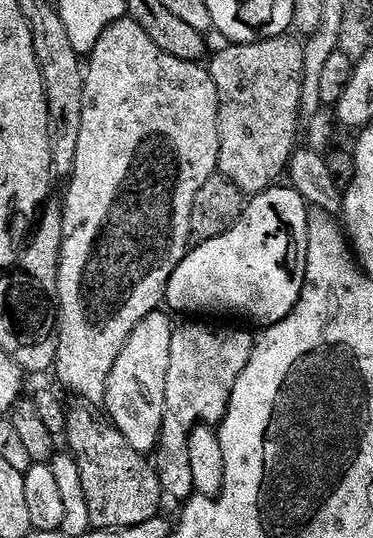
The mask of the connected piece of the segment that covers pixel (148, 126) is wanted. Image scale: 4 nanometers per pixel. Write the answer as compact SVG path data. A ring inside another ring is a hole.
M123 18L117 23L111 23L102 33L102 37L98 37L98 45L94 45L92 54L86 59L86 74L84 77L84 108L82 109L82 133L78 133L78 153L76 160L72 166L72 173L67 180L68 193L62 202L62 214L64 217L64 241L60 250L60 269L58 279L58 338L56 344L56 361L54 364L54 375L60 378L60 383L68 391L73 391L80 399L85 399L88 403L103 404L106 397L106 385L110 381L110 373L114 369L114 361L118 361L118 353L122 353L122 345L130 337L130 333L138 325L138 321L146 318L151 311L157 310L165 302L168 293L168 282L174 273L174 269L178 269L178 265L183 261L184 256L190 250L190 240L192 239L192 230L190 229L190 213L194 209L194 197L198 197L198 189L202 189L202 185L206 185L206 181L210 181L212 175L217 174L220 166L220 130L218 129L218 113L220 112L220 102L218 101L218 89L212 80L211 70L207 66L200 63L183 63L178 57L170 57L170 53L166 53L162 49L158 49L158 45L154 45L154 41L150 41L150 37L146 33L146 29L142 29L142 25L138 25L133 19Z

